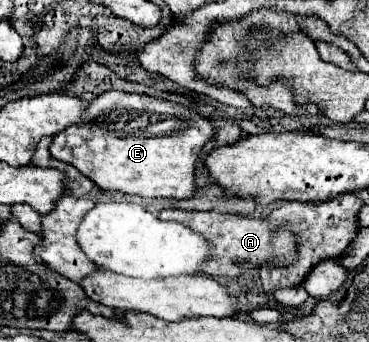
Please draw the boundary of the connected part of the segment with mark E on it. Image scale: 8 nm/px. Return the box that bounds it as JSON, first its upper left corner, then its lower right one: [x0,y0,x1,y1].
[50,91,214,199]

